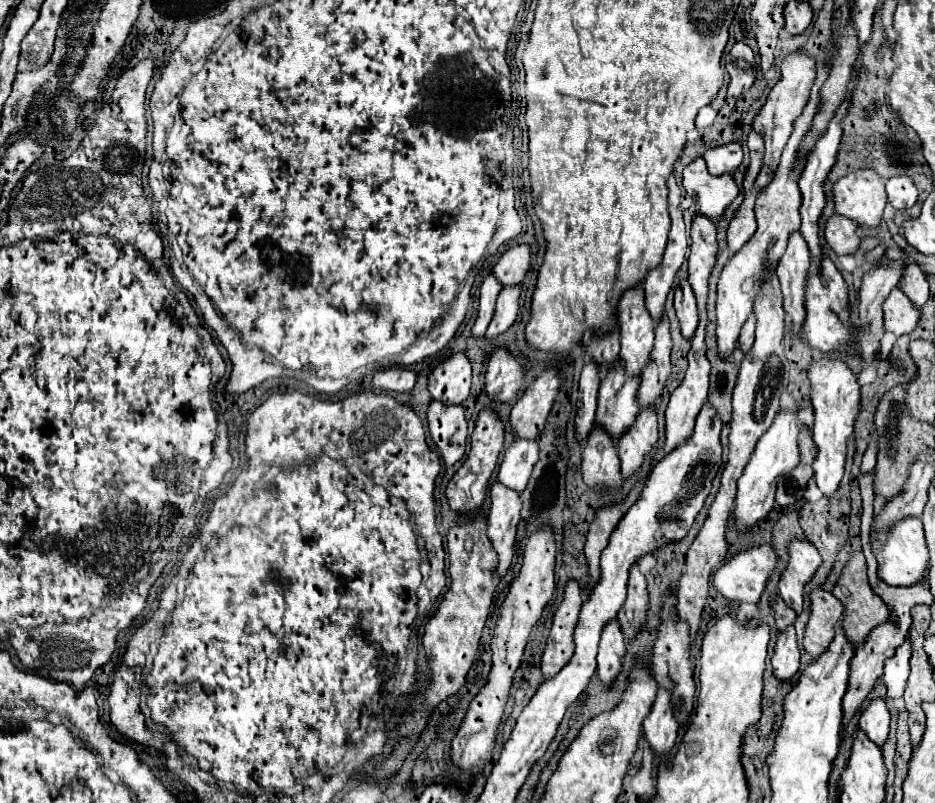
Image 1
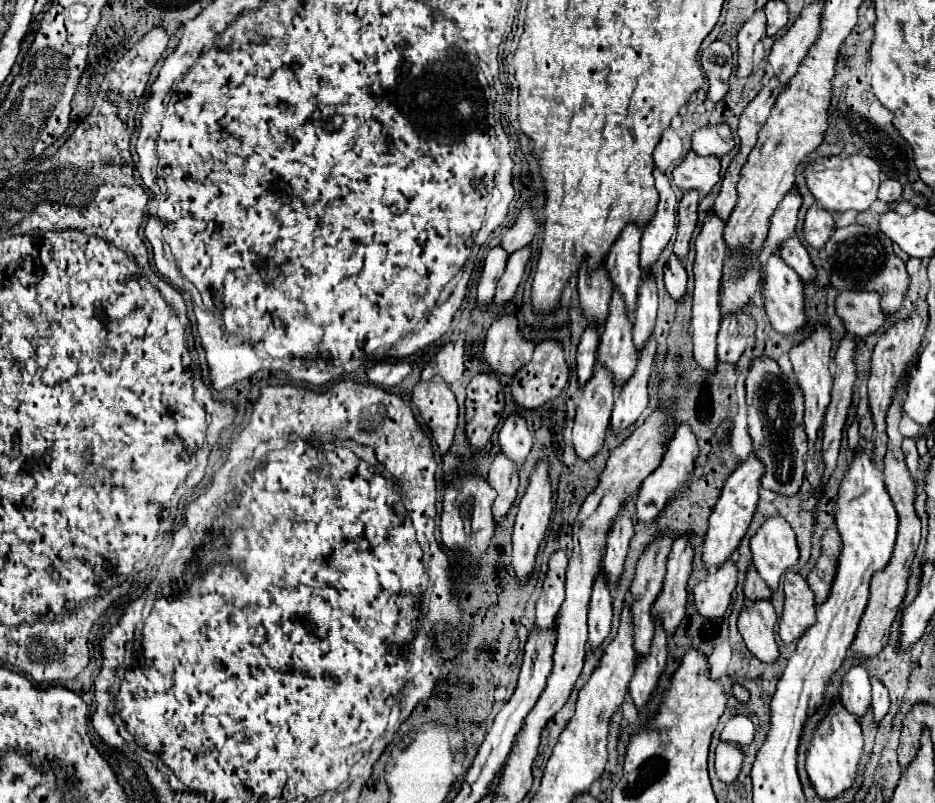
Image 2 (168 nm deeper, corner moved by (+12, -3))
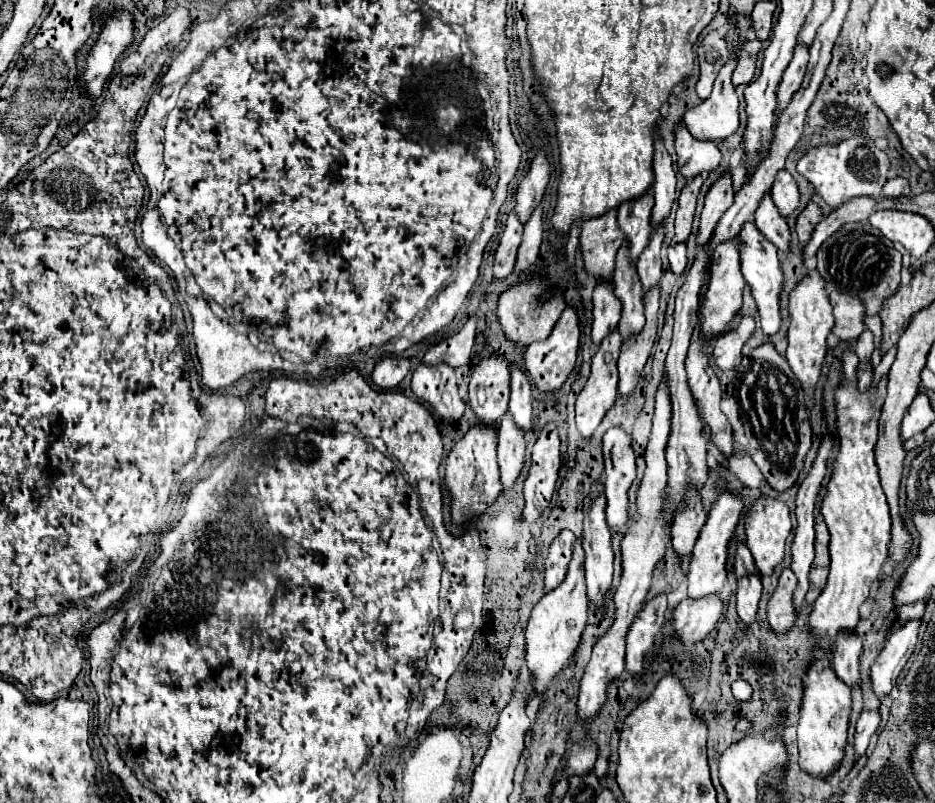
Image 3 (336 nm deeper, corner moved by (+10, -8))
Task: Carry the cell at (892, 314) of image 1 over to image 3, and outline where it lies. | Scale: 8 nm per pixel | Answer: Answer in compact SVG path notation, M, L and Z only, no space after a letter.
M832 292L830 294L830 304L834 308L834 328L832 334L840 340L850 340L858 338L866 326L864 326L864 306L860 298L842 294L842 292Z

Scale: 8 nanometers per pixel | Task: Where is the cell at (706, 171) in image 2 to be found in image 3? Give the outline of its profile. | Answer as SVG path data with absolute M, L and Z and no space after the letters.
M684 122L674 126L676 136L676 154L678 154L678 170L684 178L694 178L694 174L702 174L704 170L714 170L722 158L718 146L710 140L694 138Z

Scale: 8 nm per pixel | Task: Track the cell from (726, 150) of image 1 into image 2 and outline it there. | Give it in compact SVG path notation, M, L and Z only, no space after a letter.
M726 123L716 127L702 127L692 137L692 151L700 153L702 157L708 157L708 155L722 157L730 153L732 147L734 147L734 139Z

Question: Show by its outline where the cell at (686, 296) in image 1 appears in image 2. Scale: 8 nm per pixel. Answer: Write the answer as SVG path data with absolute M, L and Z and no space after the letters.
M672 255L664 267L664 285L666 285L668 295L676 303L680 303L684 299L684 295L686 295L686 269L676 255Z

